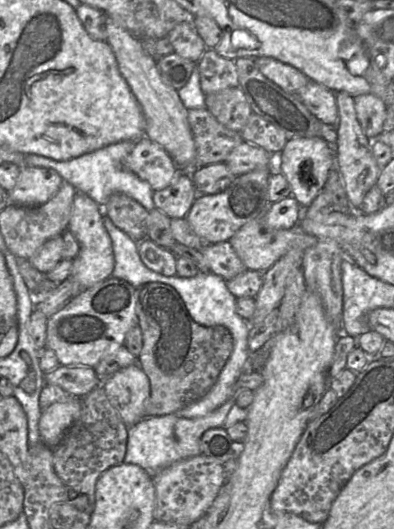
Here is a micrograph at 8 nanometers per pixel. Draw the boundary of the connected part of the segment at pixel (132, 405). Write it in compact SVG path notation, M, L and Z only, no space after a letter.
M138 364L117 371L101 385L127 427L144 419L145 402L150 395L150 382Z

